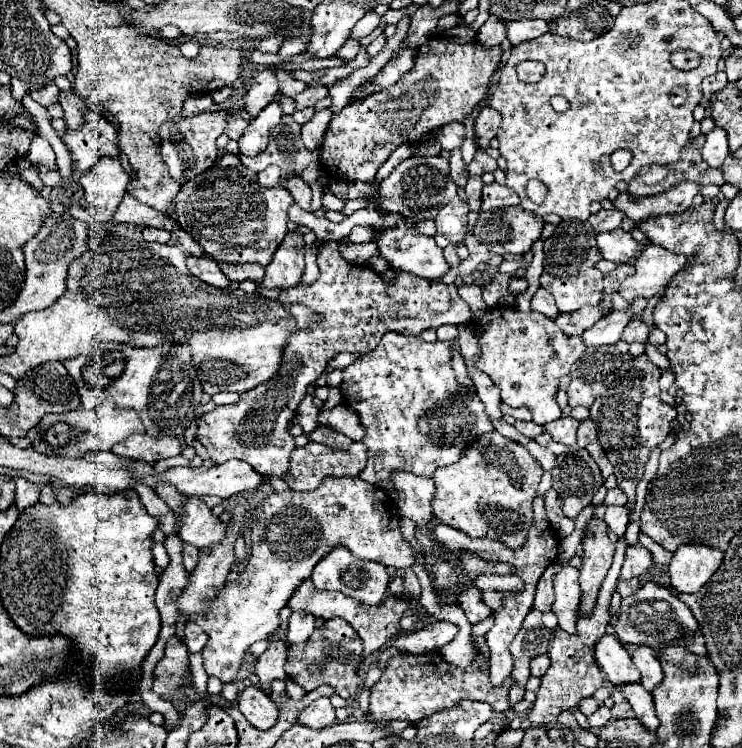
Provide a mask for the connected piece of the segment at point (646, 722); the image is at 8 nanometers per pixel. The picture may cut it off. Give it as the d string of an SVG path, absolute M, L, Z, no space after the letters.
M628 683L628 685L620 685L618 687L622 691L622 695L628 699L628 703L632 705L632 711L636 713L636 719L650 731L654 731L658 727L658 717L654 713L654 701L652 695L640 685L640 683Z

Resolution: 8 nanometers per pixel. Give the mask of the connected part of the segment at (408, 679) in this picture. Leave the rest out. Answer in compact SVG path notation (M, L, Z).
M438 651L422 653L422 655L400 655L392 659L382 673L380 681L370 689L370 715L378 721L386 719L404 719L408 723L418 723L424 717L430 717L436 711L454 707L460 699L486 701L494 711L510 709L508 703L508 687L512 683L504 681L502 687L492 687L488 679L488 669L480 669L482 655L468 669L458 669L448 665Z

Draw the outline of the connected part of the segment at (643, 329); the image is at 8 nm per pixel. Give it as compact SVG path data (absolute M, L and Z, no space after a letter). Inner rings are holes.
M630 321L628 325L626 325L626 329L624 329L624 333L622 333L622 341L626 341L626 343L634 343L634 341L640 341L640 343L644 343L646 339L648 339L648 325L646 323L642 323L642 321Z

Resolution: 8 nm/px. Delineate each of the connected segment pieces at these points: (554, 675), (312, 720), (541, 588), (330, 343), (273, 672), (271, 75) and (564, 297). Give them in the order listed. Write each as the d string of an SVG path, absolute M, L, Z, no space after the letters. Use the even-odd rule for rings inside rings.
M620 537L616 541L616 553L614 553L614 561L612 561L612 567L600 587L600 593L598 593L598 599L596 599L596 605L594 605L594 611L588 613L586 617L580 617L578 619L578 637L574 635L568 635L564 631L556 631L554 637L552 637L552 643L550 643L550 649L548 649L548 657L550 657L550 667L548 671L544 673L542 677L542 685L536 693L536 701L534 701L534 707L528 711L528 721L532 725L550 725L556 721L558 713L564 711L564 709L574 709L578 705L580 699L584 697L592 697L596 689L600 689L604 685L604 677L602 677L602 671L598 669L596 661L594 661L594 645L596 641L606 633L606 625L610 621L610 615L608 615L608 609L610 609L610 599L612 599L612 593L616 589L616 583L618 583L618 575L620 575L620 569L622 569L622 563L624 563L624 553L626 553L626 541L624 537Z
M320 697L314 703L310 703L302 713L300 713L300 725L312 727L312 729L324 729L336 723L334 717L334 707L328 697Z
M559 562L551 563L543 572L540 581L538 581L538 587L536 587L536 599L534 599L534 609L542 611L542 613L548 613L552 609L552 601L554 601L554 577L562 566Z
M326 241L320 247L318 267L320 277L314 283L284 289L278 301L284 309L290 309L296 303L306 305L316 311L322 321L310 325L308 329L298 329L288 337L280 369L272 379L242 393L238 403L216 407L200 417L196 437L216 465L228 459L240 459L264 477L284 479L284 473L288 473L288 459L294 449L294 437L288 433L288 425L294 419L300 401L306 397L308 383L320 377L328 359L344 351L366 355L388 331L420 335L428 327L436 329L444 323L458 325L470 321L470 307L462 301L454 283L428 283L404 271L396 271L394 281L386 283L372 269L358 269L357 266L343 269L338 241Z
M270 637L270 647L256 661L256 675L260 677L260 689L270 693L272 679L286 679L284 663L286 663L286 643L278 637Z
M268 67L266 71L258 73L258 77L254 79L250 91L244 97L244 109L248 111L250 117L256 117L270 101L272 97L278 93L278 79L276 79L276 71L272 67Z
M596 267L580 273L578 277L570 277L570 279L556 279L548 273L542 273L540 285L554 295L556 307L560 309L560 313L572 313L584 305L598 305L602 301L602 273Z

